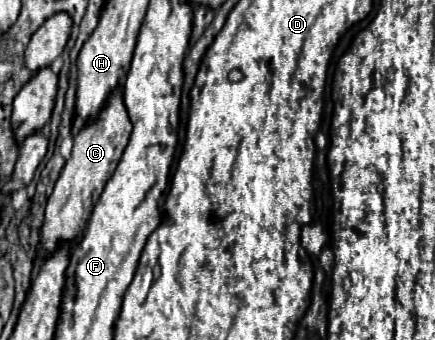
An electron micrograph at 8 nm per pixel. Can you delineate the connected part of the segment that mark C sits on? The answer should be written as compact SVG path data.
M117 86L107 104L101 108L99 116L91 122L87 122L75 136L73 154L67 160L65 168L61 170L61 176L55 184L53 194L47 200L45 208L45 224L41 232L41 240L47 252L53 252L57 248L59 240L77 240L79 232L85 228L87 218L91 216L91 210L95 202L99 200L103 192L103 184L111 178L111 172L115 172L119 158L127 146L127 140L131 136L131 122L127 116L127 108L123 104L123 90Z

